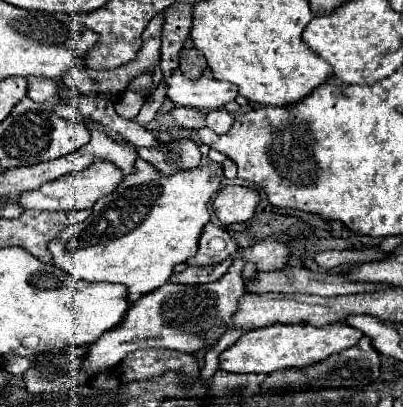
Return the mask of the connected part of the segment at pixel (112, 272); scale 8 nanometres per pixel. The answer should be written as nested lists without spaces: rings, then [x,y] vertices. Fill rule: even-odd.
[[[137,159],[135,171],[125,175],[113,193],[97,199],[97,203],[91,209],[93,213],[85,221],[71,225],[49,243],[53,263],[83,281],[123,283],[129,289],[129,301],[137,301],[141,293],[155,291],[157,287],[167,283],[177,263],[185,263],[197,253],[201,233],[205,225],[211,221],[209,201],[219,191],[221,183],[223,167],[215,161],[187,171],[179,169],[177,173],[167,177],[161,171],[157,171],[157,167],[153,167],[151,163]]]

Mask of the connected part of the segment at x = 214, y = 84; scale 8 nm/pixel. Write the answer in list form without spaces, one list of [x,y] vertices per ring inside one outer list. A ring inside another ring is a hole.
[[[179,69],[173,71],[167,83],[169,83],[167,97],[173,103],[195,109],[219,109],[229,101],[235,101],[237,97],[237,87],[233,87],[231,83],[217,81],[205,75],[197,81],[191,81],[183,77]]]

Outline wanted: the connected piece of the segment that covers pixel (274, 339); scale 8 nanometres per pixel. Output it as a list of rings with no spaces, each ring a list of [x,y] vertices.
[[[309,323],[269,325],[253,329],[241,339],[237,339],[235,345],[231,345],[219,355],[219,365],[223,371],[229,373],[273,373],[285,367],[305,367],[323,361],[333,353],[353,347],[361,337],[363,333],[347,323],[329,323],[323,327],[315,327]]]

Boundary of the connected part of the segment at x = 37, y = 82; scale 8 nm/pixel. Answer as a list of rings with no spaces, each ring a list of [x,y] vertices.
[[[27,79],[27,83],[29,83],[27,97],[37,103],[45,103],[53,97],[59,97],[59,89],[65,87],[63,81],[55,81],[55,79]]]

